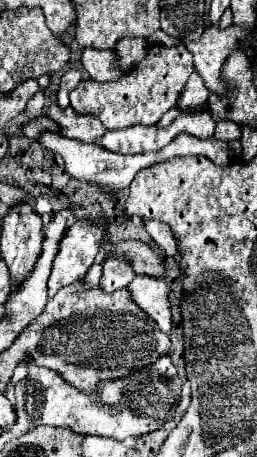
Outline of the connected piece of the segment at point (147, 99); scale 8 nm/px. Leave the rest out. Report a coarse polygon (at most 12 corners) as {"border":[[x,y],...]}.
{"border":[[149,44],[115,82],[81,80],[71,108],[115,129],[177,104],[193,54]]}

